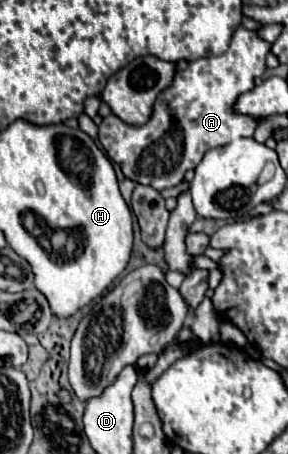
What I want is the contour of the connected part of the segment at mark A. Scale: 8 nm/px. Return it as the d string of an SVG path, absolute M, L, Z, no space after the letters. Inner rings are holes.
M238 27L232 35L226 53L206 59L196 59L186 71L178 71L172 87L162 91L154 103L154 113L150 121L142 127L132 127L122 123L116 115L108 115L100 123L100 143L108 157L120 165L122 173L134 183L150 185L156 191L174 187L182 181L188 169L196 169L206 151L228 145L240 137L252 137L258 119L236 115L230 105L244 91L254 87L254 79L266 71L266 55L272 43L264 41L258 33ZM168 101L188 101L188 107L178 109ZM172 129L172 153L144 153L152 143L158 143Z

